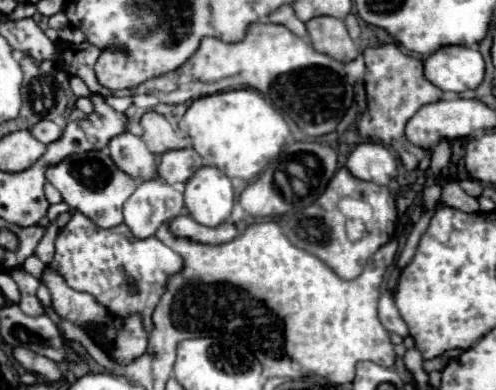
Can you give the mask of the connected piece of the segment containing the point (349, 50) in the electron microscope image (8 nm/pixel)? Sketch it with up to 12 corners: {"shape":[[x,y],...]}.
{"shape":[[343,20],[307,22],[313,48],[343,64],[359,56]]}

